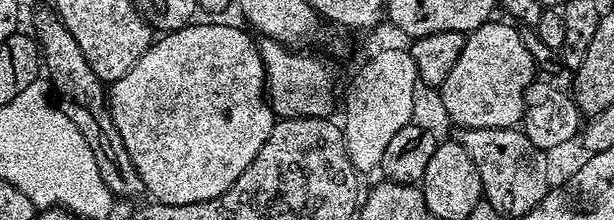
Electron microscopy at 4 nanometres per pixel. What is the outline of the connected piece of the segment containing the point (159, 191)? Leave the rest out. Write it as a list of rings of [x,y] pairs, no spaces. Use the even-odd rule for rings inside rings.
[[[198,23],[159,35],[136,66],[108,88],[110,113],[116,130],[120,130],[120,142],[124,142],[146,192],[159,204],[191,204],[222,196],[260,154],[260,146],[276,122],[264,95],[266,71],[255,37],[234,24]]]

